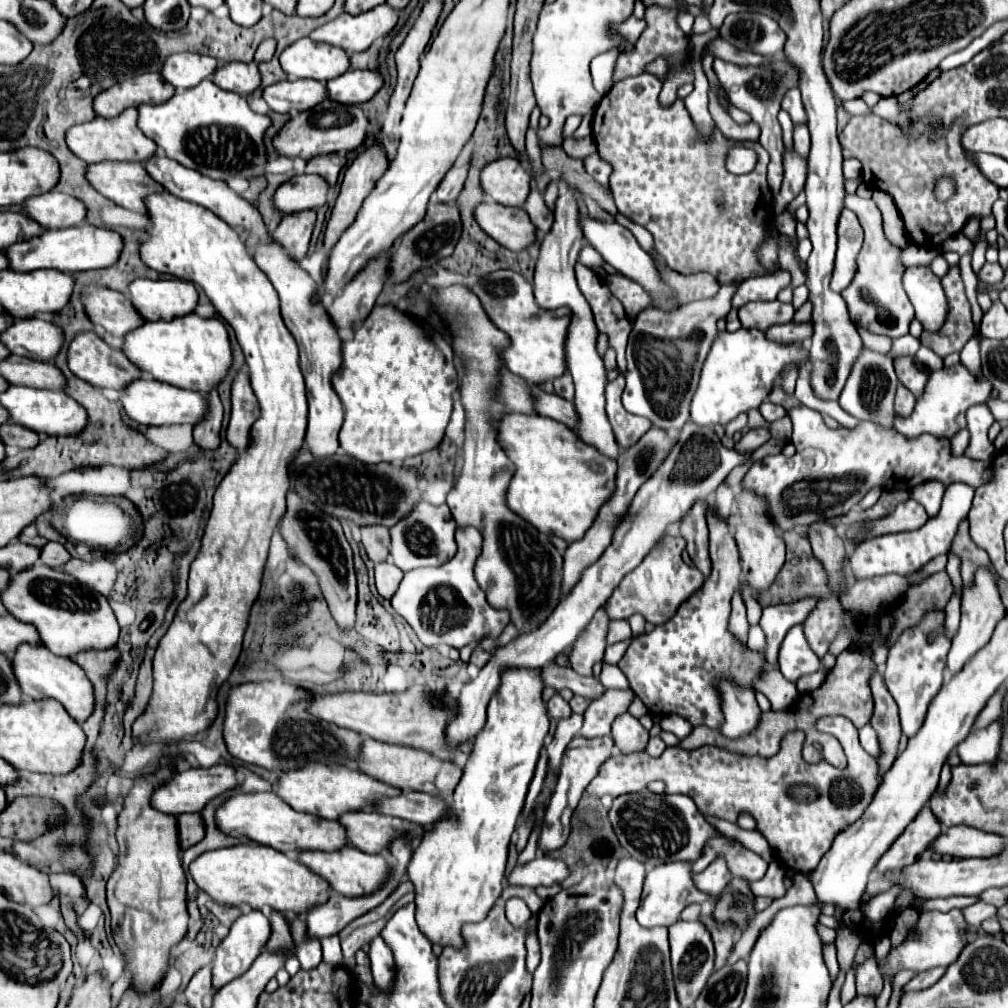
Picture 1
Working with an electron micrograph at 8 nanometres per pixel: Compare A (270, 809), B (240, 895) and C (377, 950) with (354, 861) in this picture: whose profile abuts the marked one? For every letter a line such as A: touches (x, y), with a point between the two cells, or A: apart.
A: touches (322, 849)
B: touches (316, 874)
C: apart

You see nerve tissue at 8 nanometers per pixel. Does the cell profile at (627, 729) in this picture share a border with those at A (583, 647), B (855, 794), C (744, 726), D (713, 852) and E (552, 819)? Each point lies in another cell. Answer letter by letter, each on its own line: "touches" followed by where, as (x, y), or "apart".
A: apart
B: touches (630, 752)
C: apart
D: apart
E: touches (613, 741)

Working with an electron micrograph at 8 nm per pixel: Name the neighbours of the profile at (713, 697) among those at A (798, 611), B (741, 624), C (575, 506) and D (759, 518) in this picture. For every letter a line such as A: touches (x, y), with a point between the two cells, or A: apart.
A: touches (766, 660)
B: touches (728, 621)
C: apart
D: touches (737, 549)

